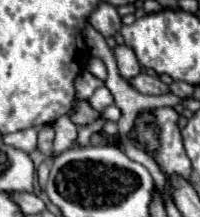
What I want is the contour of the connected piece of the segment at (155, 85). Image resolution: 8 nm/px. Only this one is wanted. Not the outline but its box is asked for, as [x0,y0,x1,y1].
[128,73,168,95]

